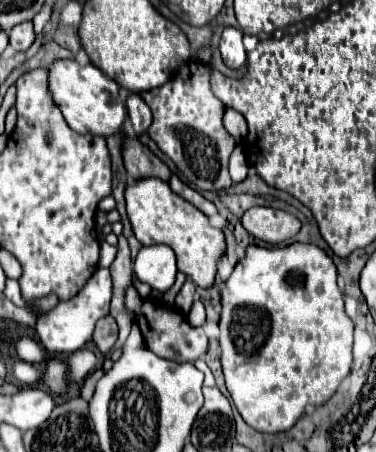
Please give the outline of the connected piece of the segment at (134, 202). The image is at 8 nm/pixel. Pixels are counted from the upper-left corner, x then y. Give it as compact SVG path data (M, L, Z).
M147 178L147 182L133 182L125 190L125 200L127 200L127 212L129 220L133 226L133 232L137 240L143 246L155 246L155 244L167 244L173 248L177 254L177 268L185 276L189 276L199 288L211 288L215 284L215 274L217 274L217 262L225 256L227 244L225 244L225 234L221 228L213 228L209 218L205 214L199 214L189 202L183 202L175 192L169 190L167 182L159 182L159 178Z

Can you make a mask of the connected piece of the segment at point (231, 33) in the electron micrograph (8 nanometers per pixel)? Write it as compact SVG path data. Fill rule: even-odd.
M225 28L221 42L219 42L219 52L223 56L223 62L237 70L247 62L247 52L243 48L243 34L237 28Z

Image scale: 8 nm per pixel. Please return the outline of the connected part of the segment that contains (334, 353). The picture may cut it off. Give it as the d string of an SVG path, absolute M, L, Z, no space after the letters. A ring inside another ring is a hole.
M293 242L285 248L263 248L263 246L249 246L247 248L247 256L243 260L239 260L239 264L235 266L233 274L227 280L227 288L221 292L221 304L223 304L223 312L221 312L221 362L223 362L223 374L225 374L225 384L227 390L233 398L233 404L237 406L241 418L255 428L257 432L265 432L265 434L275 434L275 432L283 432L289 430L301 416L305 406L321 406L323 402L327 402L331 398L331 394L335 394L337 386L341 384L341 380L349 374L351 370L351 346L353 346L353 320L345 314L343 310L343 296L337 284L338 279L337 268L333 264L333 260L327 256L325 250L321 250L319 246L313 244L301 244L301 242ZM291 274L297 274L295 282L289 282Z

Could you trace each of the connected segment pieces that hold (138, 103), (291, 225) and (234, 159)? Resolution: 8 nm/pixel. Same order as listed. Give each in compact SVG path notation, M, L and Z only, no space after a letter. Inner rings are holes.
M131 94L127 98L127 110L129 110L129 120L135 128L137 134L143 134L147 132L149 124L151 124L151 110L147 108L147 104L143 102L143 98L139 94Z
M265 206L249 208L241 216L241 222L249 234L253 234L255 238L259 238L267 244L281 244L281 242L293 238L301 228L301 222L295 216L291 216L289 212L265 208Z
M237 146L235 152L231 154L231 162L229 162L229 172L231 172L231 178L233 182L243 182L247 178L247 172L249 172L249 164L247 164L247 158L243 154L243 150Z

